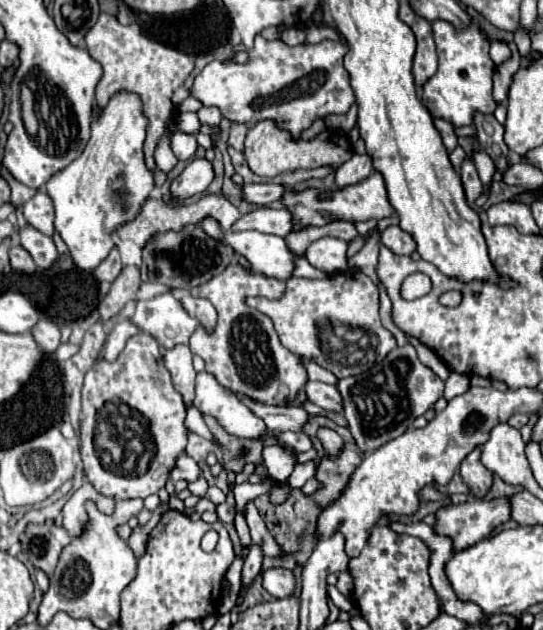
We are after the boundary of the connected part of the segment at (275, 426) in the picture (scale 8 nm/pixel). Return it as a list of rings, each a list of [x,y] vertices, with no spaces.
[[[234,392],[258,418],[262,418],[266,422],[268,428],[272,430],[300,430],[302,424],[306,422],[306,410],[302,410],[296,404],[286,404],[286,406],[270,406],[270,404],[262,404],[254,398],[248,398],[240,392]]]

